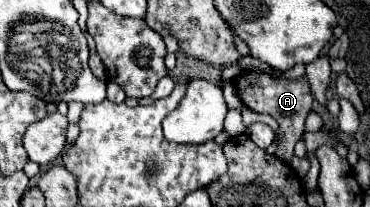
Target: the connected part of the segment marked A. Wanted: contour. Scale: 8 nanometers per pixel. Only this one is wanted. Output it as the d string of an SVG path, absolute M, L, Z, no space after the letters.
M240 72L240 76L234 78L234 86L238 90L240 100L248 108L252 108L256 112L270 114L278 122L280 132L276 136L276 156L290 162L294 158L294 144L304 134L306 114L312 108L312 92L310 92L308 80L306 78L302 78L302 80L278 80L278 78L272 78L272 76L262 74L262 72Z

